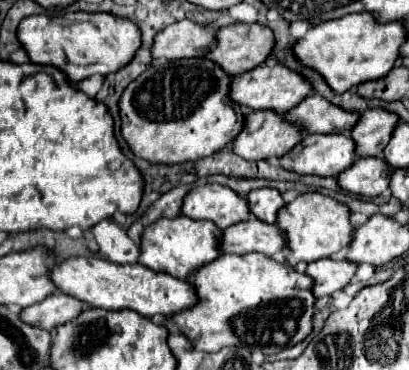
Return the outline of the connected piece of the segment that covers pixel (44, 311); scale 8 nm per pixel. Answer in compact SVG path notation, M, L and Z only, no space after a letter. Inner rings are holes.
M56 292L50 298L24 308L22 320L28 322L30 326L38 326L42 330L52 332L54 328L78 318L82 310L84 310L84 304L78 302L78 298L64 292Z

